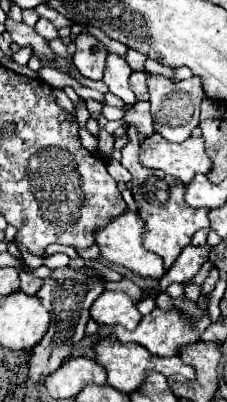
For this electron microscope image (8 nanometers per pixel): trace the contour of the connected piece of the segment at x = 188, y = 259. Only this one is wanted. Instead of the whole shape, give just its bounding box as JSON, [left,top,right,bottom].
[157,245,211,293]

